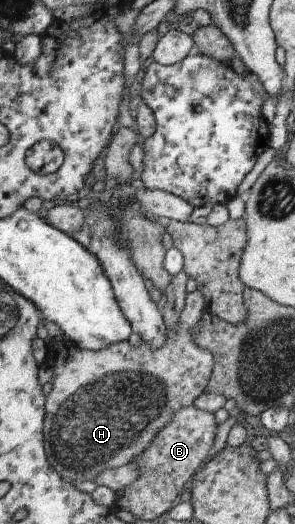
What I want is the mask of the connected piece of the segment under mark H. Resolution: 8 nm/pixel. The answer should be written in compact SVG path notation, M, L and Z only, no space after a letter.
M197 289L186 295L177 327L166 329L165 343L157 349L153 349L145 341L139 347L134 347L128 340L113 343L97 351L77 349L73 341L65 339L59 325L42 319L43 327L48 332L44 342L50 351L45 363L53 369L51 393L45 402L45 453L50 458L53 469L63 479L79 483L93 481L101 471L135 462L179 409L194 406L194 401L207 392L215 361L209 349L197 347L197 343L193 341L193 329L201 323L205 309L204 293Z

